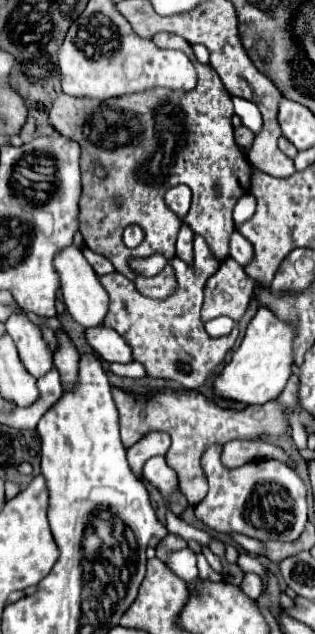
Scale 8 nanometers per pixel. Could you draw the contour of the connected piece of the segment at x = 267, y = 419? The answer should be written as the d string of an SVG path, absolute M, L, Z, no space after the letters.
M292 373L288 379L280 401L278 403L266 403L262 407L246 407L244 411L232 411L232 409L220 409L216 403L206 399L204 395L196 391L162 391L154 395L152 399L146 397L132 397L120 389L112 389L116 407L120 411L120 435L124 447L132 447L136 441L140 441L142 435L148 431L166 431L172 437L170 451L166 453L168 465L176 471L180 489L186 495L188 503L194 507L198 505L206 493L208 493L208 483L206 475L200 467L200 457L206 451L206 447L214 443L228 443L232 439L256 439L260 435L274 435L280 437L288 429L288 421L284 415L284 407L298 407L298 375Z

